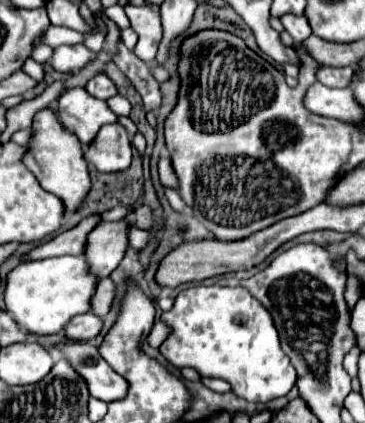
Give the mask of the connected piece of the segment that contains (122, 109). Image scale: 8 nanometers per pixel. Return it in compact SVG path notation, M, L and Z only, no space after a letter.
M115 95L115 97L107 99L107 105L109 105L109 109L111 109L115 115L129 115L129 111L131 111L129 101L127 101L125 97L121 97L121 95Z

